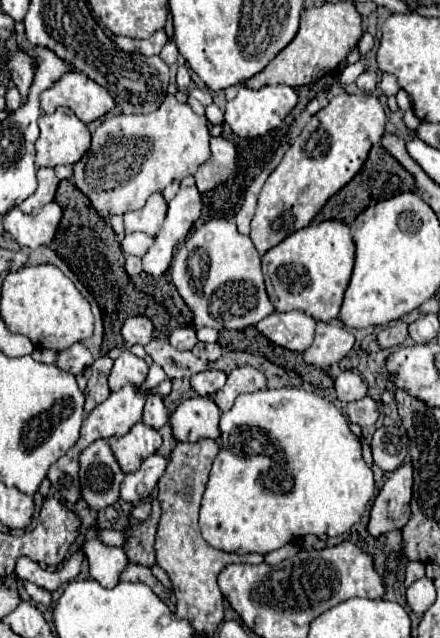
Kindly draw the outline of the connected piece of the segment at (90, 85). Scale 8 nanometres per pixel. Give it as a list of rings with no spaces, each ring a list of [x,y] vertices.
[[[75,70],[65,72],[65,76],[61,76],[51,88],[41,92],[39,102],[45,114],[53,114],[59,106],[71,108],[85,124],[95,122],[115,108],[113,98],[103,86]]]

